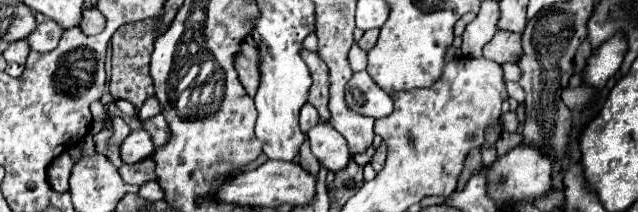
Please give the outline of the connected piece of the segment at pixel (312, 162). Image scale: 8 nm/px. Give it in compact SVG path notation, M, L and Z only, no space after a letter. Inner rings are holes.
M307 142L301 146L301 160L299 160L299 164L301 164L305 170L313 172L313 174L317 174L317 172L319 172L319 168L321 168L319 160L311 154L311 150L309 150L309 144L307 144Z

